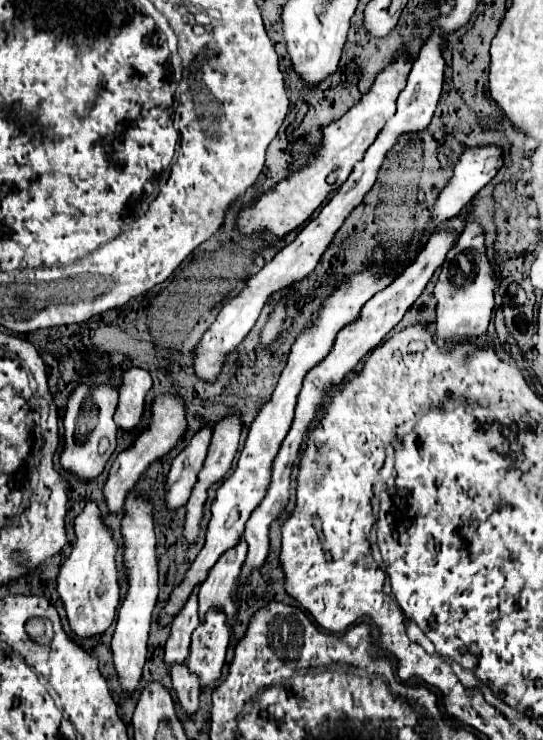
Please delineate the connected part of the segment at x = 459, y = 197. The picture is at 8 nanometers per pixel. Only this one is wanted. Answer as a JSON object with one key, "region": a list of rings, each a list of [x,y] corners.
{"region":[[[477,146],[477,148],[471,148],[471,150],[465,150],[463,156],[459,158],[457,166],[455,166],[455,172],[453,172],[453,178],[449,180],[449,184],[445,186],[445,190],[439,194],[439,200],[433,208],[433,222],[431,222],[431,230],[433,226],[441,224],[443,220],[451,218],[451,216],[457,216],[461,212],[463,206],[467,206],[467,202],[485,186],[491,182],[491,178],[497,174],[497,170],[503,166],[503,160],[501,160],[501,150],[497,146]]]}

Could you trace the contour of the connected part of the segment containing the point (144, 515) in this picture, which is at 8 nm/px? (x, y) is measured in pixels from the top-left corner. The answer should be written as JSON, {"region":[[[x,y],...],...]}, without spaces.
{"region":[[[127,494],[125,500],[125,518],[121,522],[123,532],[123,564],[129,570],[129,590],[125,594],[123,604],[117,610],[117,628],[113,634],[111,650],[117,676],[125,692],[135,692],[139,688],[141,670],[147,656],[147,634],[153,620],[153,610],[157,604],[157,556],[155,556],[155,532],[153,532],[153,516],[151,506],[137,496]]]}

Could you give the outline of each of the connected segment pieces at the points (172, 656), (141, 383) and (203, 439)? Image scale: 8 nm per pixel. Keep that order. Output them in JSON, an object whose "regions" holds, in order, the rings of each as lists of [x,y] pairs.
{"regions":[[[[193,586],[187,602],[175,616],[171,624],[171,636],[165,644],[165,664],[171,666],[173,662],[185,662],[189,656],[189,644],[191,644],[191,632],[199,624],[199,604],[197,604],[199,586]]],[[[129,368],[123,372],[123,384],[119,390],[119,404],[115,412],[115,422],[123,430],[133,430],[143,416],[145,394],[151,388],[151,376],[143,368]]],[[[207,424],[191,438],[187,448],[173,460],[173,466],[167,476],[167,484],[165,484],[169,508],[179,508],[187,504],[191,490],[197,484],[199,470],[203,468],[207,460],[211,436],[213,436],[213,428]]]]}

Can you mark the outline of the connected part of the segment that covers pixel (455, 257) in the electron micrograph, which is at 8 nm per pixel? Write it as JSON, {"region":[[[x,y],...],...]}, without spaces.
{"region":[[[469,224],[469,228],[463,230],[459,240],[447,254],[439,280],[435,284],[437,338],[443,342],[461,342],[463,338],[477,340],[479,336],[483,336],[493,314],[493,290],[495,278],[485,256],[483,228],[479,224]]]}

